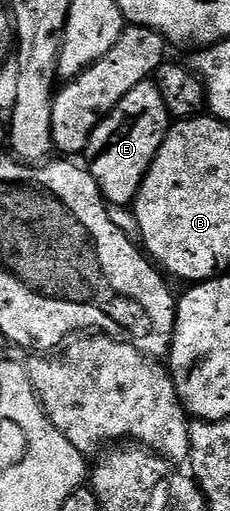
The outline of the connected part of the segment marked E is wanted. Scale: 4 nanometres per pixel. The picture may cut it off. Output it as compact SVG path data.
M147 78L136 85L121 102L103 116L90 135L90 145L85 155L90 156L88 171L96 186L102 192L102 199L107 205L131 205L138 187L156 158L167 132L172 127L172 117L160 98L160 90L153 79Z

